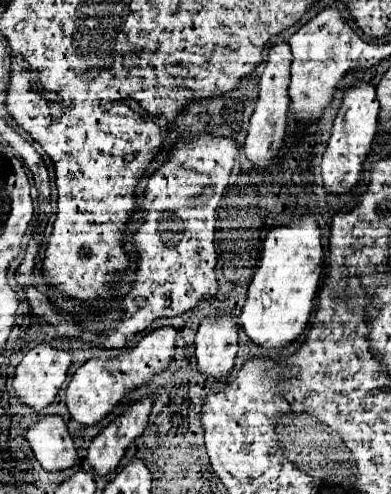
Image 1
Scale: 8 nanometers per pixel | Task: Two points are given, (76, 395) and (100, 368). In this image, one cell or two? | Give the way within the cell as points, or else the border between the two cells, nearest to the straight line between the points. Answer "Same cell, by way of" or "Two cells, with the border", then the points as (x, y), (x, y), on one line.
Same cell, by way of (85, 382)

